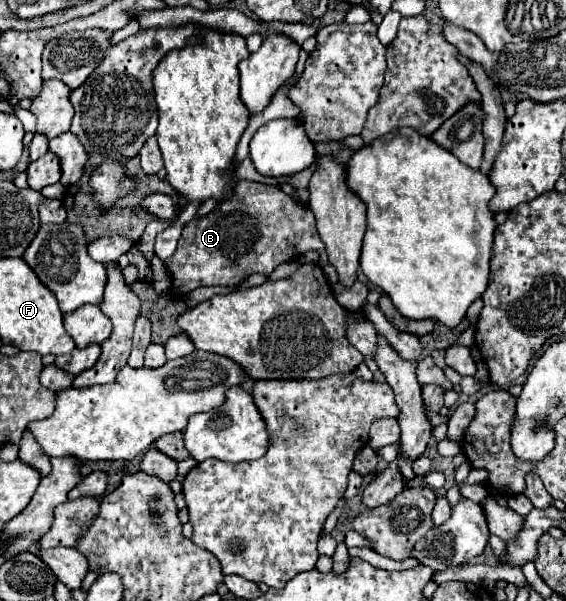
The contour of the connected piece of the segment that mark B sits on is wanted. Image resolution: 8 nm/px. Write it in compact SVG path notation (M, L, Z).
M241 179L235 185L235 197L241 199L223 201L205 217L197 217L183 227L177 251L165 261L171 277L171 293L189 295L193 289L207 285L233 287L253 273L271 275L279 263L297 259L311 249L319 251L321 265L327 265L325 245L319 239L315 217L309 207L297 203L279 187L247 179Z

